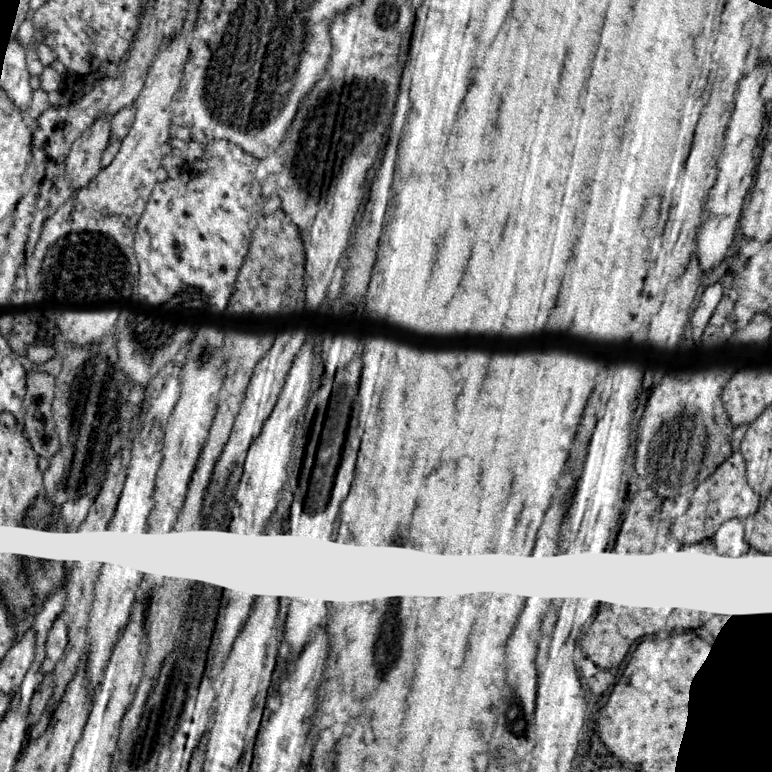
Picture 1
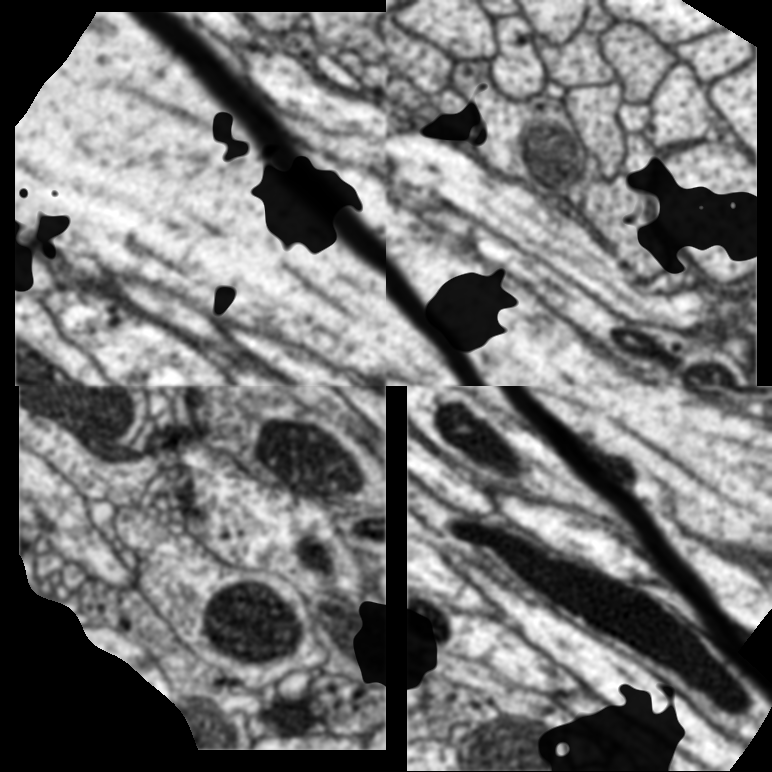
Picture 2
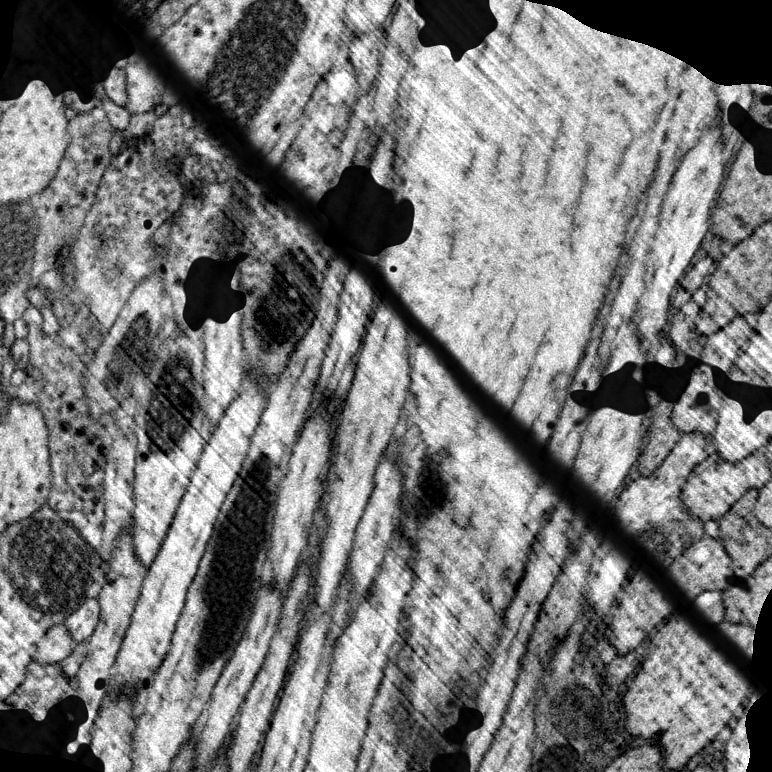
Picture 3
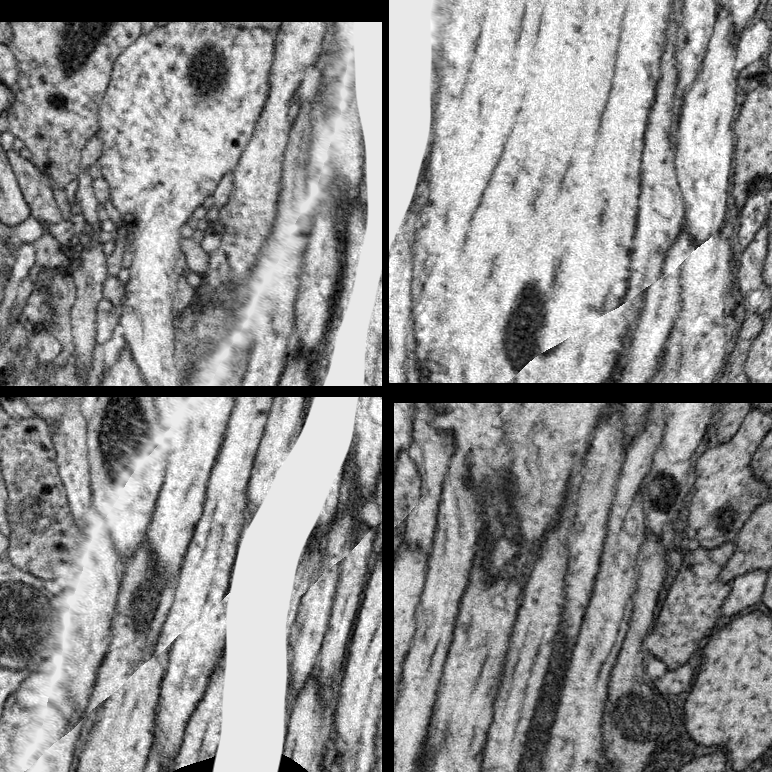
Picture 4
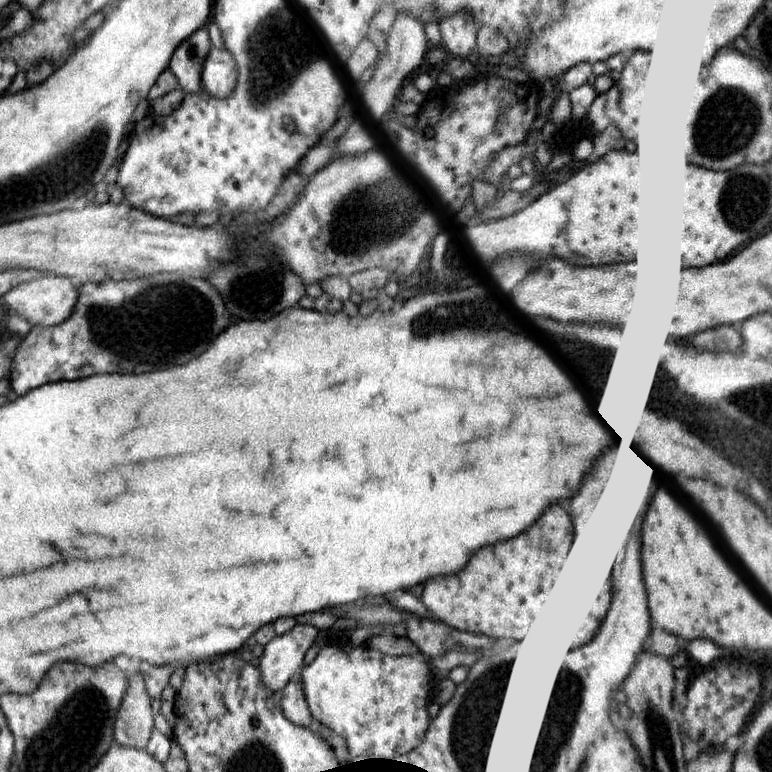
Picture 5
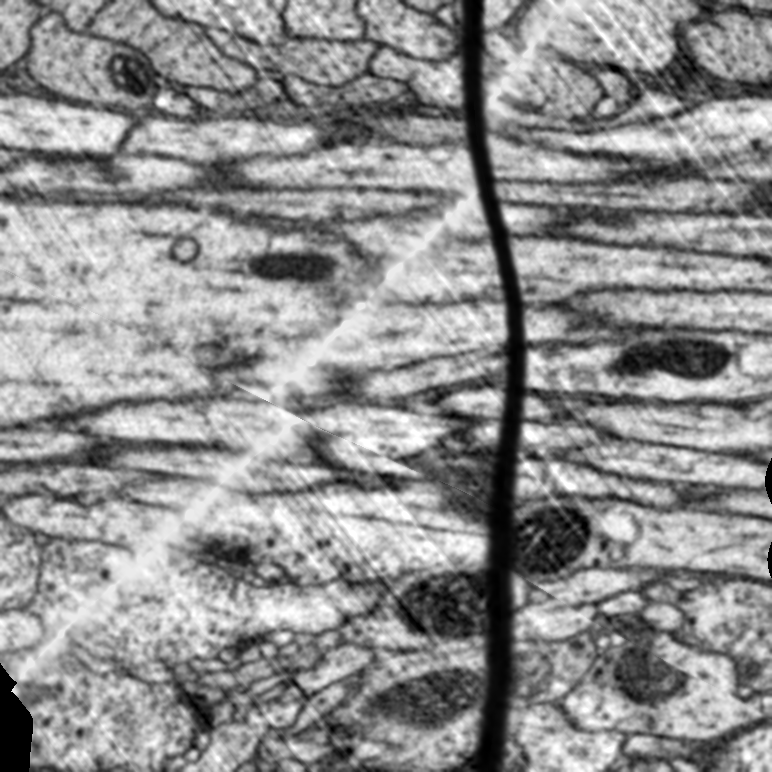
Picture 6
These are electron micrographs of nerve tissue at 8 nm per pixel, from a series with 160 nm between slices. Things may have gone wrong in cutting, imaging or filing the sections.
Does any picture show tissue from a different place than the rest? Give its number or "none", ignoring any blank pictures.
5

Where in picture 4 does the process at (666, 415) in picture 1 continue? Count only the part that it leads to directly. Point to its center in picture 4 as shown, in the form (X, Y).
(724, 494)

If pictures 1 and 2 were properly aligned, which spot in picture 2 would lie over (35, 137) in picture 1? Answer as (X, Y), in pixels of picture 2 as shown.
(100, 636)

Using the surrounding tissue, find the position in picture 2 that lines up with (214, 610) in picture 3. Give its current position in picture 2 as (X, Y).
(613, 610)

